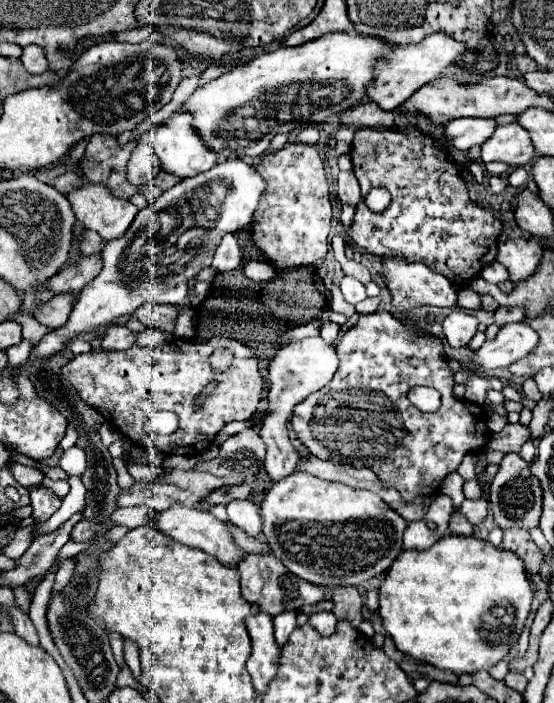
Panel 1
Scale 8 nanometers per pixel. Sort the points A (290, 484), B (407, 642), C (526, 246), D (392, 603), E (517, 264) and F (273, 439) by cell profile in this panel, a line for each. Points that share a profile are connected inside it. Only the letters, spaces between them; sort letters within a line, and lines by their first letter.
A
B D
C E
F

